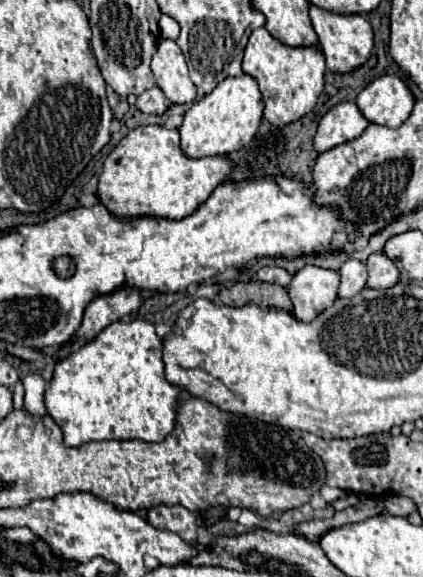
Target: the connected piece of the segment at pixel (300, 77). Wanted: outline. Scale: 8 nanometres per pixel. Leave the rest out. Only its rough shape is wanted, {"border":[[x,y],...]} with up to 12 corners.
{"border":[[251,33],[243,71],[263,117],[283,127],[315,107],[325,83],[319,45]]}

